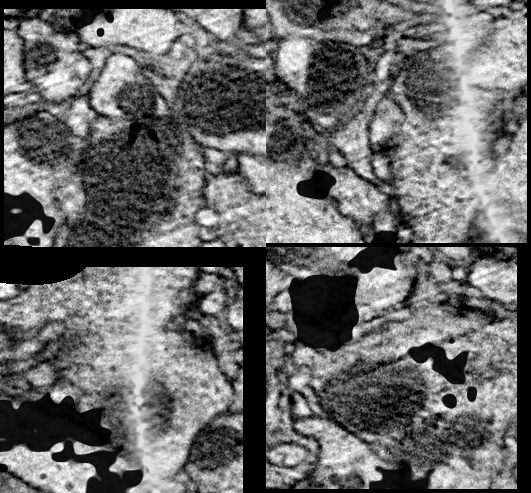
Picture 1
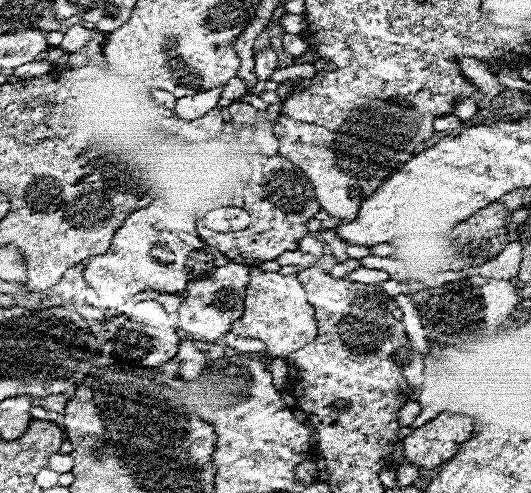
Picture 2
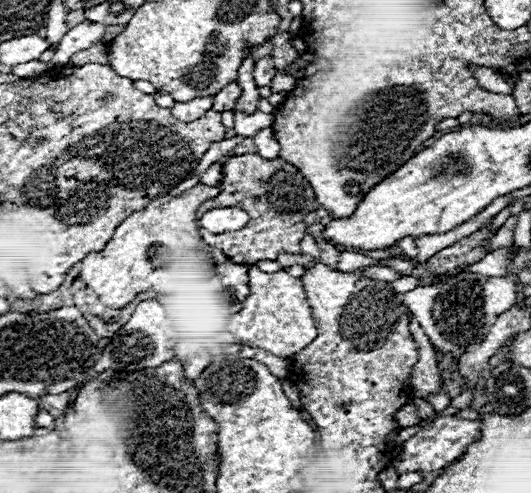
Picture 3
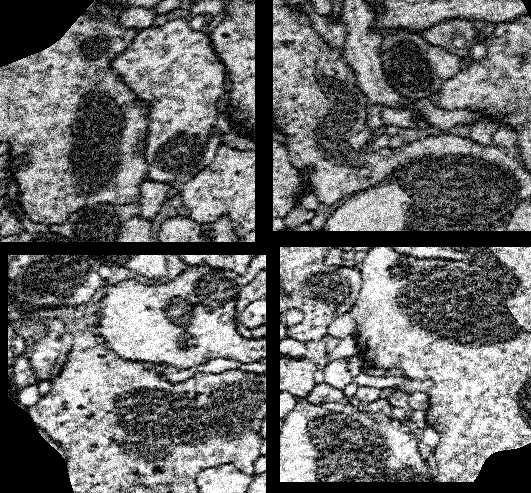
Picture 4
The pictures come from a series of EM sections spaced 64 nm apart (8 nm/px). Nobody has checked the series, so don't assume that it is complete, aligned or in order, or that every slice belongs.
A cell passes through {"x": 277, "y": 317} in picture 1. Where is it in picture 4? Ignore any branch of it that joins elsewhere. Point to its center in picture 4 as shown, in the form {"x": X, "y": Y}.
{"x": 323, "y": 392}

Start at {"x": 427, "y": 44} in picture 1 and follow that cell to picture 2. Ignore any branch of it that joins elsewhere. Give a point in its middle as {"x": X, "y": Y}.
{"x": 390, "y": 287}

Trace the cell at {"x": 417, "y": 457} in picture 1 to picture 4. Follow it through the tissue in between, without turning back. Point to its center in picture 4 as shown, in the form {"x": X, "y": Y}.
{"x": 134, "y": 443}

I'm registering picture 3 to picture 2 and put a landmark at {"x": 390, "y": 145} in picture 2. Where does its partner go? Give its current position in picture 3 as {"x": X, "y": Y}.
{"x": 390, "y": 145}

